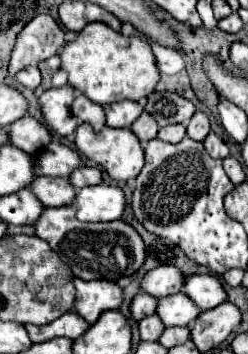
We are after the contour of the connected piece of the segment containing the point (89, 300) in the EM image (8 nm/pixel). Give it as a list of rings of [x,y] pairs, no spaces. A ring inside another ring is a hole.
[[[75,277],[73,283],[77,289],[75,313],[89,323],[95,323],[103,311],[119,309],[123,301],[123,289],[113,281],[83,281]]]

